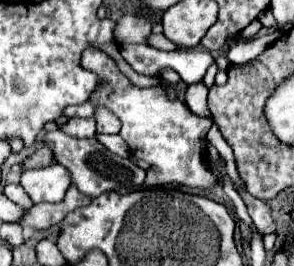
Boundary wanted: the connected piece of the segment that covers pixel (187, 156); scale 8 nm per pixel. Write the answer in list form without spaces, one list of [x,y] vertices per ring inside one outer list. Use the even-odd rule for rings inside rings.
[[[85,48],[81,66],[99,76],[101,84],[89,98],[93,108],[107,108],[121,120],[119,136],[129,144],[135,158],[147,160],[151,170],[147,172],[145,186],[183,184],[209,190],[217,180],[201,158],[199,138],[211,128],[211,120],[195,116],[181,100],[167,98],[165,88],[139,88],[117,68],[117,62],[97,48]]]

